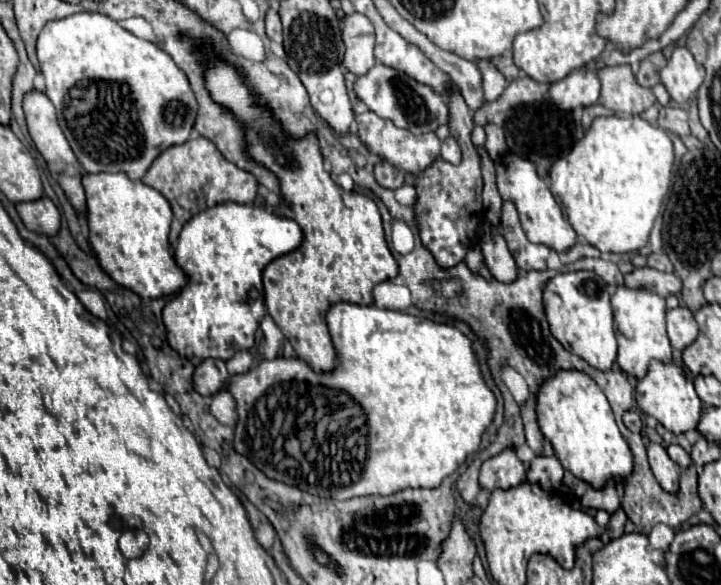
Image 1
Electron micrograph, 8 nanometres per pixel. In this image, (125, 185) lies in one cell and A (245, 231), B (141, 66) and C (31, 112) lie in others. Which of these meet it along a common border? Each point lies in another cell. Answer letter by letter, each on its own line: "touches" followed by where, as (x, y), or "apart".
A: touches (182, 269)
B: touches (114, 172)
C: touches (84, 194)

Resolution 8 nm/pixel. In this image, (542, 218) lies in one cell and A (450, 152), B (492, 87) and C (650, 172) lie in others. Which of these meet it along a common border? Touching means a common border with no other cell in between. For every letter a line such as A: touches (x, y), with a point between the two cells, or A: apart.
A: apart
B: apart
C: touches (573, 229)

